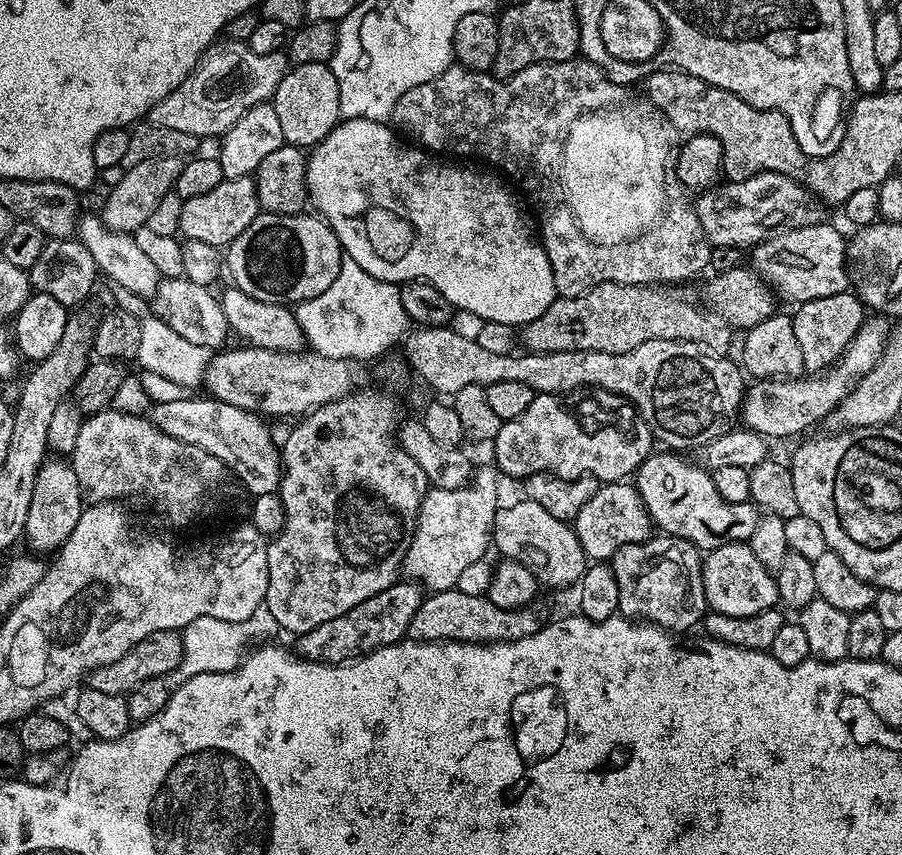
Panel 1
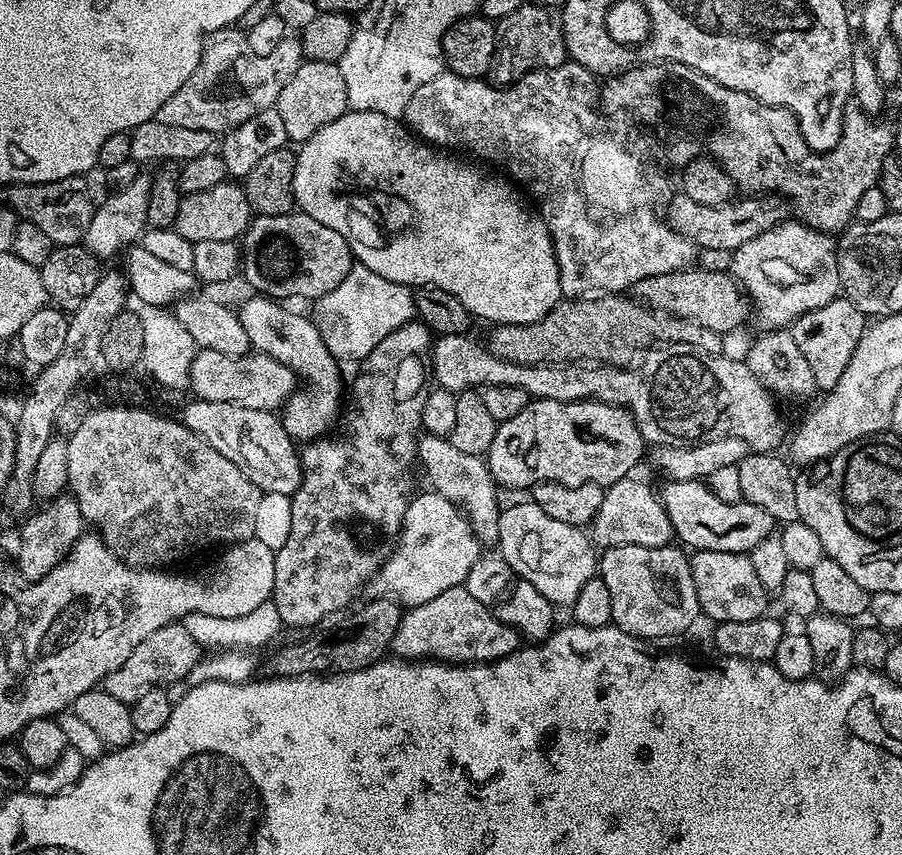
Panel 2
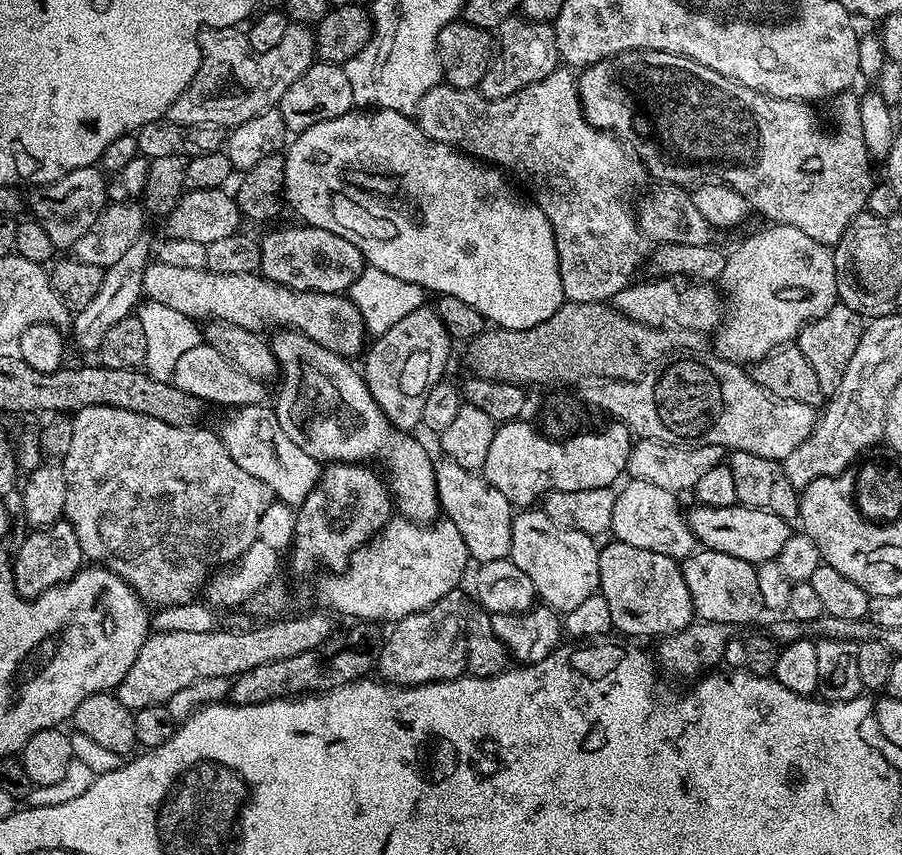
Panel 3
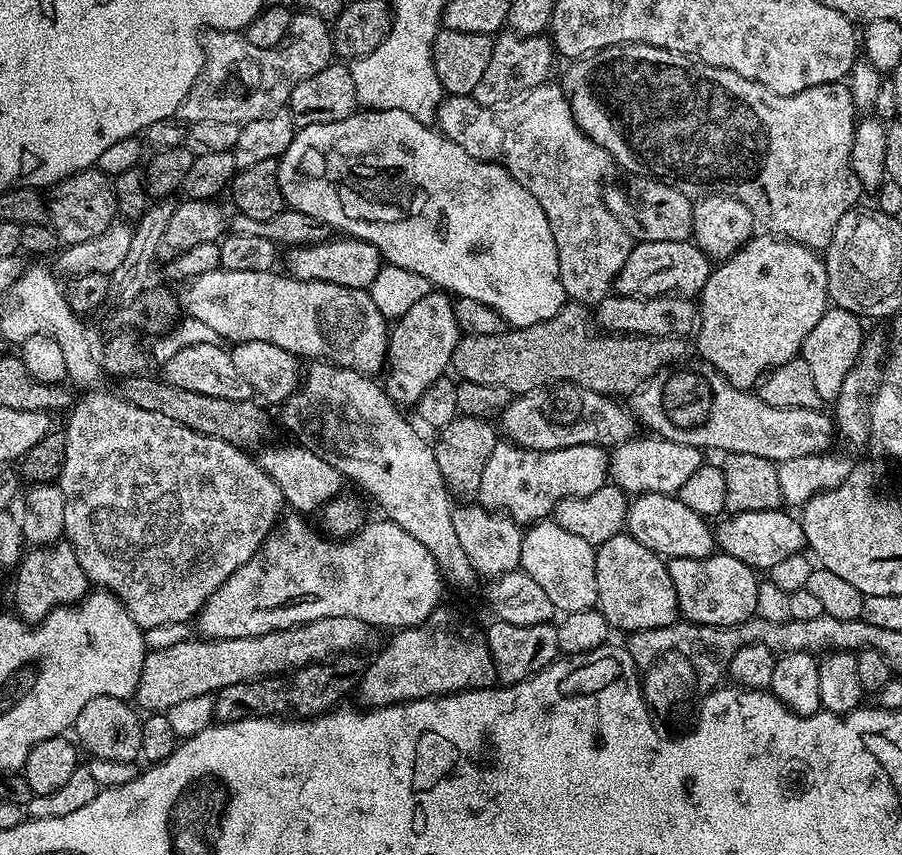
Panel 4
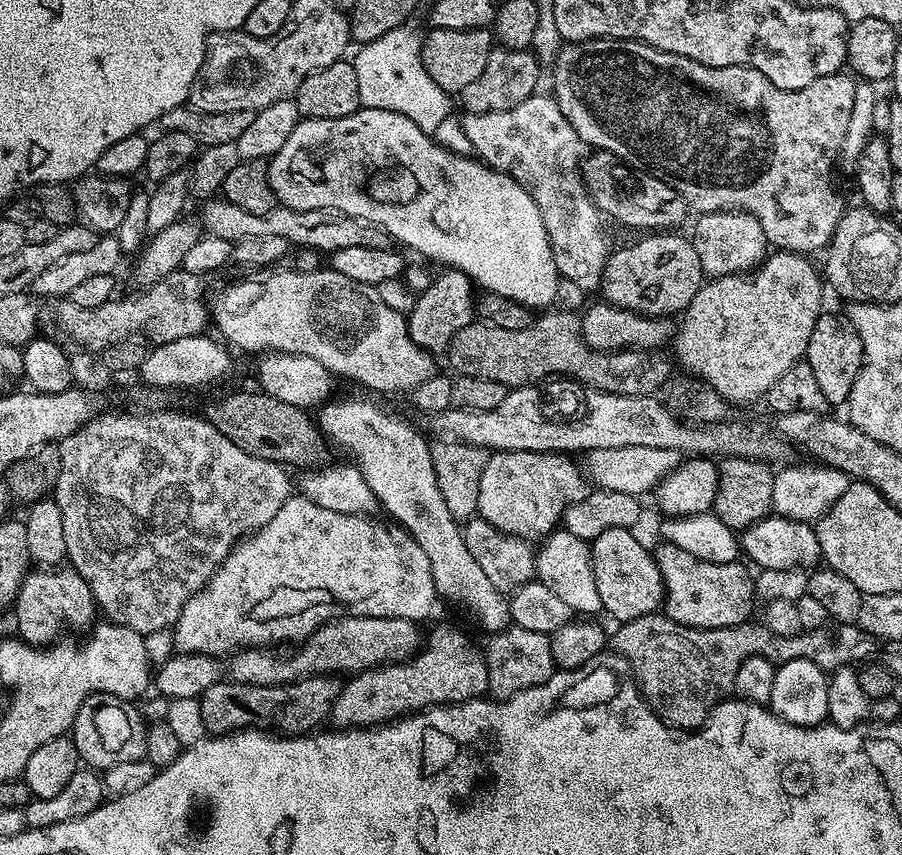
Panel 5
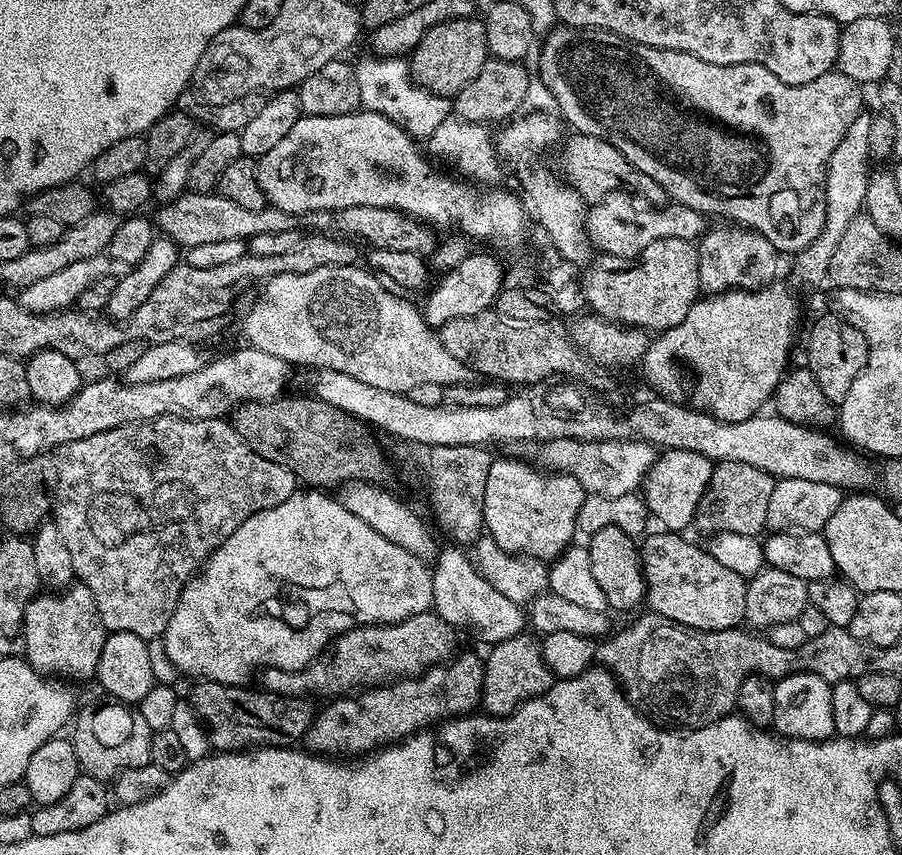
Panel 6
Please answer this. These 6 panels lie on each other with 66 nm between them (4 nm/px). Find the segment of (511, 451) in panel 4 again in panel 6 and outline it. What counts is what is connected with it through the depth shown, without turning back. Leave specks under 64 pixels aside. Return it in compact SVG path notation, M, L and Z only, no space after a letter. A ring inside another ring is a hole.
M493 459L490 474L486 474L484 527L502 550L551 562L573 543L578 510L582 510L586 493L578 478L541 470L525 460Z

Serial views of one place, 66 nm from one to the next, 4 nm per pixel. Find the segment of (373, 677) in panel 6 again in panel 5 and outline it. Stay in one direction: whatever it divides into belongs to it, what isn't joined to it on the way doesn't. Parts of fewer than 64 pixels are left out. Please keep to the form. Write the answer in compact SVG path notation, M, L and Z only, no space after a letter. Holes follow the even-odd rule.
M341 615L339 618L323 624L316 632L308 635L307 640L299 645L297 652L288 652L283 656L280 650L271 647L245 648L233 655L227 661L227 675L239 684L257 684L258 686L274 686L275 684L289 684L301 680L303 676L317 674L355 674L364 672L368 668L378 668L381 664L394 664L415 656L422 647L420 640L421 625L415 620L402 618L386 618L385 616L350 616Z

